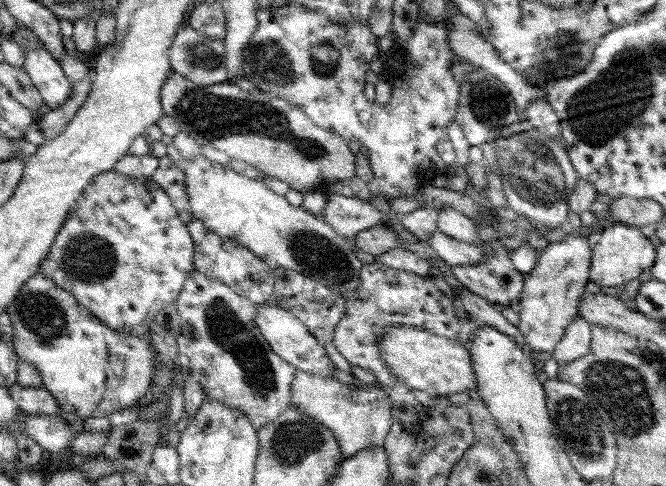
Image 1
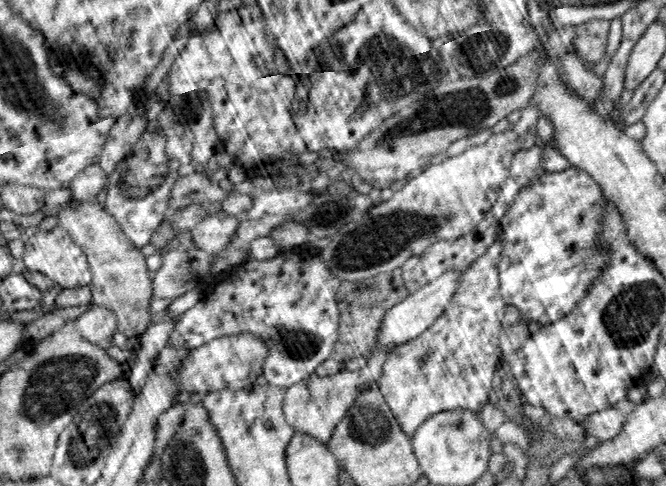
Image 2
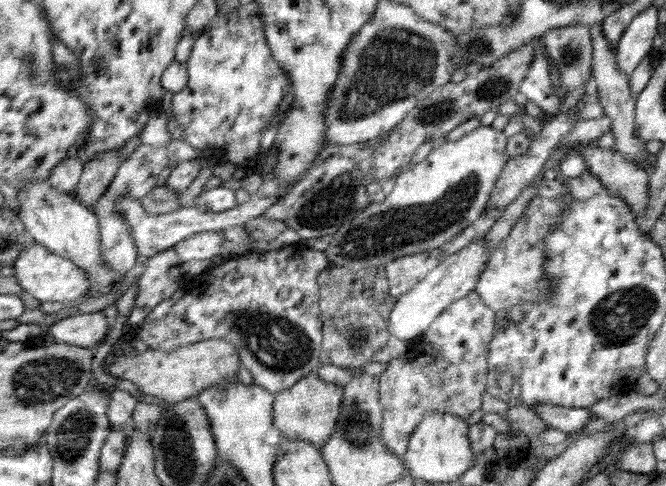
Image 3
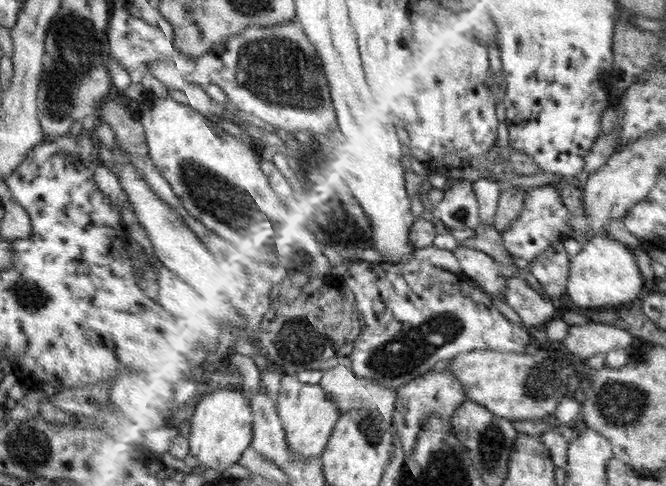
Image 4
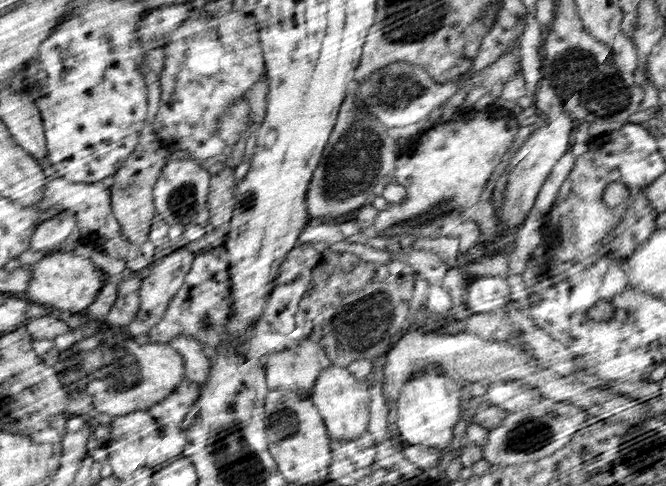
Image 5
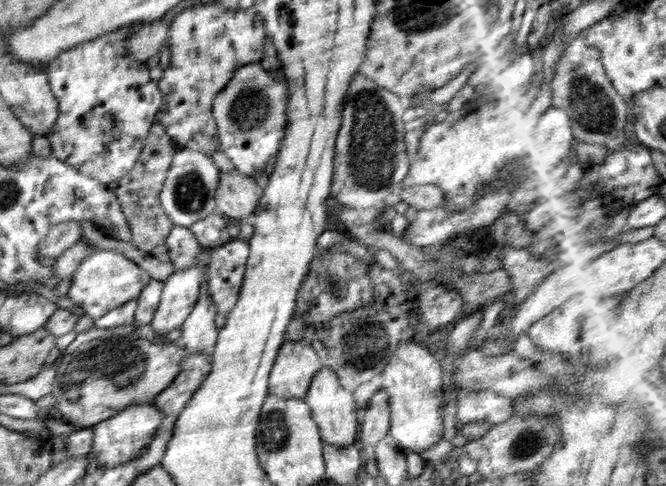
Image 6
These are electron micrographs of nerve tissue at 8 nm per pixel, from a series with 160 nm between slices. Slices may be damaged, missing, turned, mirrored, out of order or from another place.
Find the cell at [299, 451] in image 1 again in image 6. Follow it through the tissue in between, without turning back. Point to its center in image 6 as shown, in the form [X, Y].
[339, 422]

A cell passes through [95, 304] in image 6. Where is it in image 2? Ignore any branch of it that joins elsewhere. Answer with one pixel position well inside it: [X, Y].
[54, 253]

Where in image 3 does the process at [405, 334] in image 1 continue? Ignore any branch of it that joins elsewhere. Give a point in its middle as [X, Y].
[175, 375]

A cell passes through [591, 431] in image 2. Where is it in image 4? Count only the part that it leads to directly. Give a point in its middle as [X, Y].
[134, 396]

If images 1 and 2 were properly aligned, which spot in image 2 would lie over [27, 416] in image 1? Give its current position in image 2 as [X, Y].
[650, 412]

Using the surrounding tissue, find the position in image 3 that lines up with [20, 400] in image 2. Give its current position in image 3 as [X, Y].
[7, 396]

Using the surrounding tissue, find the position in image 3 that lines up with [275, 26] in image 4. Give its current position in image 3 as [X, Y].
[399, 23]

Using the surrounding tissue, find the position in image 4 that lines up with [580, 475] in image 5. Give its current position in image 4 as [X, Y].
[89, 475]

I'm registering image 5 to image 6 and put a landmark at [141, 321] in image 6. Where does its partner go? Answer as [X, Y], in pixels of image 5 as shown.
[118, 324]

